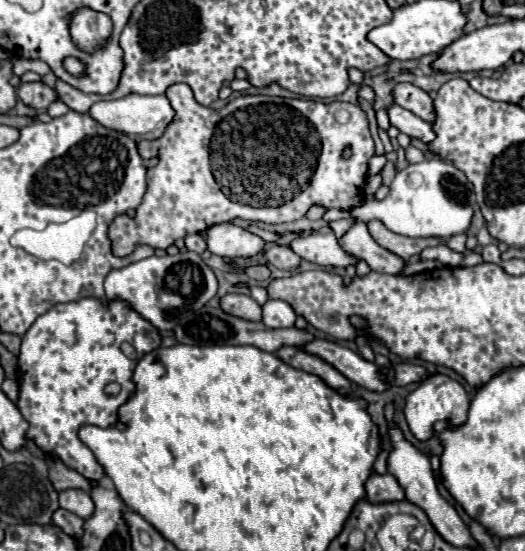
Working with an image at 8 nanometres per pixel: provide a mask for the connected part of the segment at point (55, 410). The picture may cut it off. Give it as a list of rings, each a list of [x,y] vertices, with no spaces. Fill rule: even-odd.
[[[96,298],[56,304],[42,314],[22,338],[18,355],[18,408],[30,424],[26,438],[34,440],[44,452],[56,454],[66,466],[88,480],[100,480],[104,470],[94,454],[80,442],[78,428],[84,424],[102,428],[116,424],[118,428],[124,428],[118,422],[118,408],[134,392],[132,372],[136,362],[124,356],[120,348],[122,342],[132,344],[136,354],[142,356],[160,346],[160,334],[148,320],[128,308],[126,302],[114,300],[106,306]],[[110,382],[122,386],[116,396],[104,392]]]

